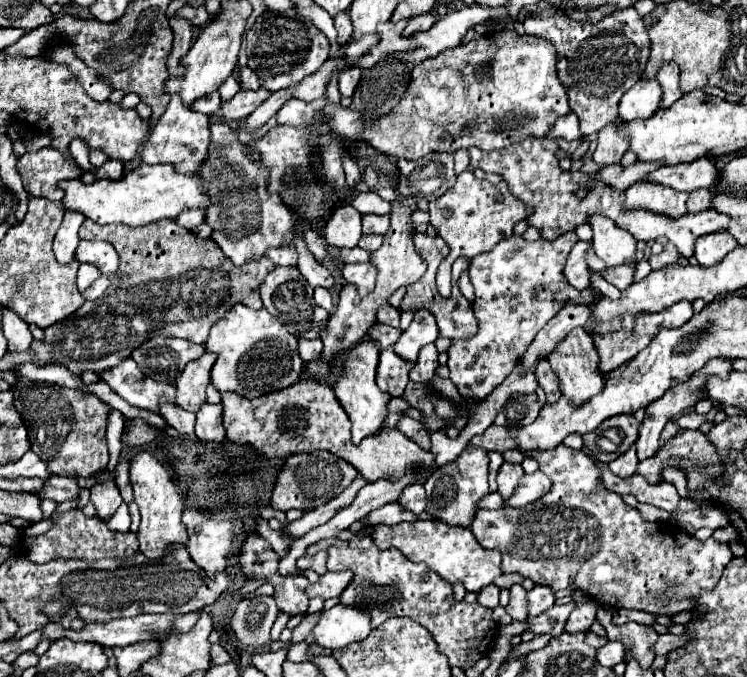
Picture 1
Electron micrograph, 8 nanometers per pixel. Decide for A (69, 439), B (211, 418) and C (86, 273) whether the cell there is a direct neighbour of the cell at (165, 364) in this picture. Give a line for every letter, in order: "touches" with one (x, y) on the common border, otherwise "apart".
A: apart
B: apart
C: apart

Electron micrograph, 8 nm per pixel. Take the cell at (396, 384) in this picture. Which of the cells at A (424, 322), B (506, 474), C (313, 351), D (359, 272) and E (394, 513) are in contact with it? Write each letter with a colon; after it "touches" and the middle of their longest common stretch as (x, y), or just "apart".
A: touches (400, 356)
B: apart
C: apart
D: apart
E: apart

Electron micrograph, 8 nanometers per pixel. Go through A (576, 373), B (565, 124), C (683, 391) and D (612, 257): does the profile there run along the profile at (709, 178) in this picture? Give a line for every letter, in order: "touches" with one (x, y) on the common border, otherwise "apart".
A: apart
B: apart
C: apart
D: apart

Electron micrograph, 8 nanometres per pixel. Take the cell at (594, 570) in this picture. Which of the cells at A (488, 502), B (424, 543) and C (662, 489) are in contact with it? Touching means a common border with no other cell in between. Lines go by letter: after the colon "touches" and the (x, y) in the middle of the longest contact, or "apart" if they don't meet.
A: touches (489, 509)
B: touches (488, 548)
C: touches (604, 483)

